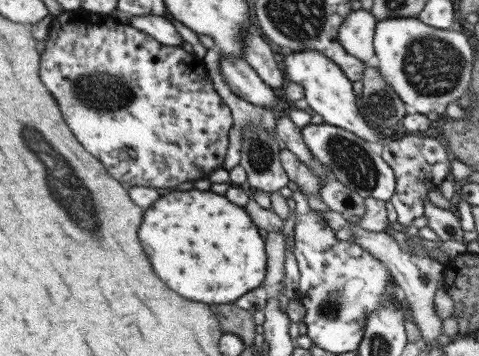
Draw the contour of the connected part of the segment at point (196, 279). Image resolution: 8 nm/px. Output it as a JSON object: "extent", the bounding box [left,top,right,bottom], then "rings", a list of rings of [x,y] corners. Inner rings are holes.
{"extent":[138,190,266,304],"rings":[[[198,190],[170,192],[160,196],[142,216],[138,226],[138,240],[146,252],[156,276],[176,294],[186,300],[204,304],[234,303],[248,290],[260,287],[265,277],[266,255],[264,240],[257,226],[250,220],[243,207],[232,204],[224,195]]]}

